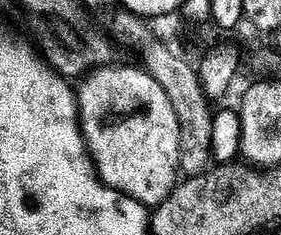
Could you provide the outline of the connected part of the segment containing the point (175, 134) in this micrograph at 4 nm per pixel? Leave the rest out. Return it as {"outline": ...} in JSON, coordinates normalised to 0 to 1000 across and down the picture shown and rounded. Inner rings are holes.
{"outline":[[[502,285],[406,289],[338,289],[288,332],[292,366],[274,366],[292,574],[367,787],[548,881],[641,770],[641,523],[612,421],[584,404],[584,370],[534,311]]]}

